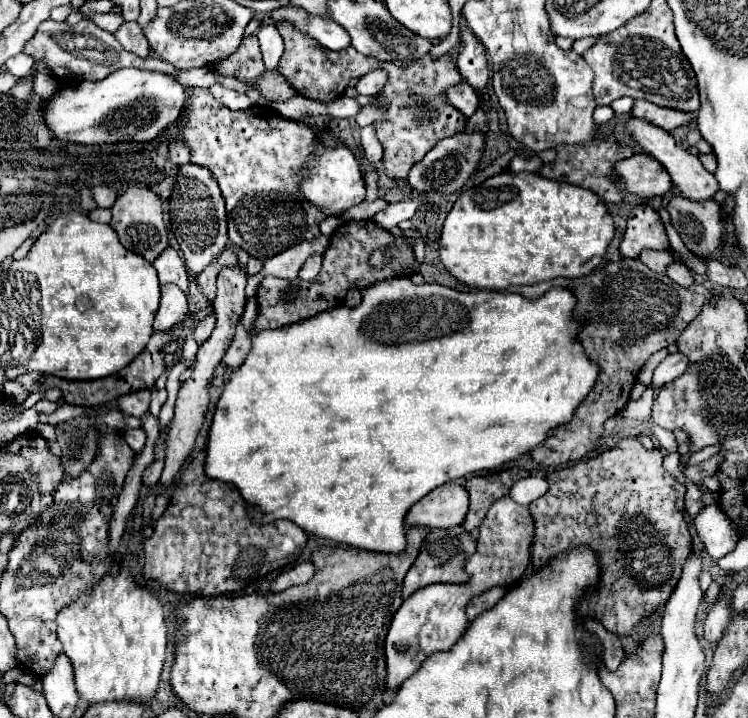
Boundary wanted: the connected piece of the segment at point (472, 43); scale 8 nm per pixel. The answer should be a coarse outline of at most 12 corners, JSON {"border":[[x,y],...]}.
{"border":[[460,16],[458,70],[478,92],[490,78],[486,48]]}

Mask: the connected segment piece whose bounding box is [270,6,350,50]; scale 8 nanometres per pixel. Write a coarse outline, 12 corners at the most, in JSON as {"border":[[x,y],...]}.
{"border":[[300,6],[278,8],[274,22],[314,38],[326,50],[350,46],[350,36],[334,20]]}

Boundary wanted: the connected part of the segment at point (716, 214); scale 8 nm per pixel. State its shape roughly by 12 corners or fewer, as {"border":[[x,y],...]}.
{"border":[[676,196],[672,226],[686,248],[708,256],[722,246],[720,206]]}

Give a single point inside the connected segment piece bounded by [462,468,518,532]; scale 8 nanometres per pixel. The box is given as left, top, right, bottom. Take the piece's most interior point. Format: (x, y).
(483, 490)

